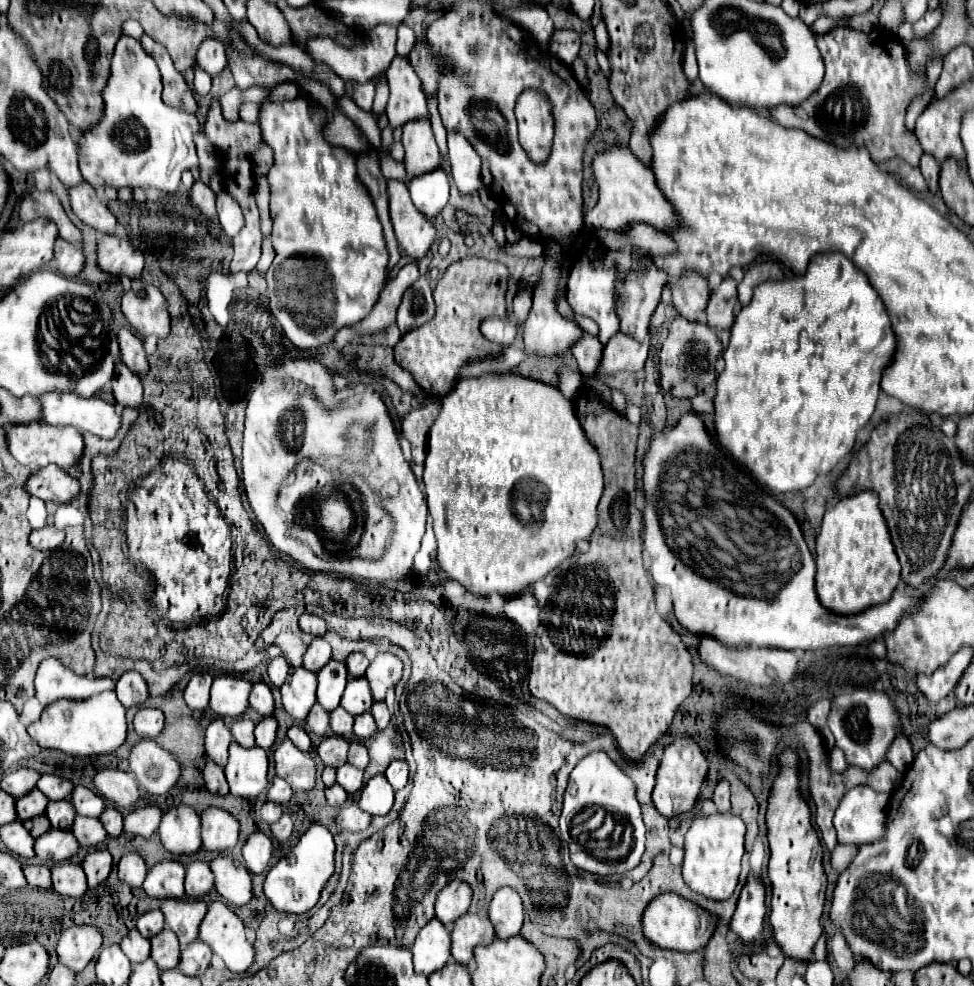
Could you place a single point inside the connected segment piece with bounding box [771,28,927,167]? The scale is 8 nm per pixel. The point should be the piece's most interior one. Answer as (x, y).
(867, 88)

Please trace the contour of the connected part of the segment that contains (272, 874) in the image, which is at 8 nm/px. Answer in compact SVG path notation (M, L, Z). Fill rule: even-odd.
M313 824L291 850L285 860L283 858L269 870L265 878L265 896L273 904L273 908L289 914L305 914L309 912L321 896L321 890L335 874L335 842L329 828L323 824Z

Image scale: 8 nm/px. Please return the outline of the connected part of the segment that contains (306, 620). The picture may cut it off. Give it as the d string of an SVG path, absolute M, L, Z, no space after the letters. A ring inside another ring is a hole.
M303 614L303 616L299 618L299 626L301 626L303 632L313 634L313 636L323 636L325 630L327 630L323 618L319 618L319 616L315 616L315 614Z

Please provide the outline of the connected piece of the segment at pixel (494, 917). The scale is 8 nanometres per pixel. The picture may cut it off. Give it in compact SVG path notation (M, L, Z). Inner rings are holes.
M501 888L495 892L495 900L489 906L489 918L495 926L495 934L499 938L517 936L523 926L525 908L523 900L511 888Z

